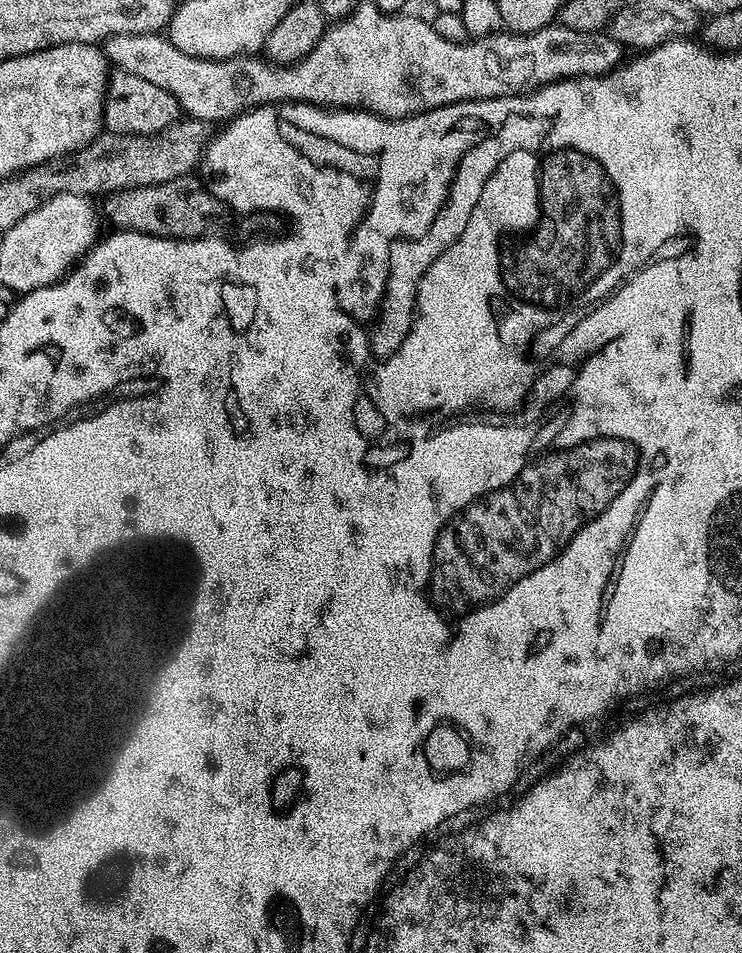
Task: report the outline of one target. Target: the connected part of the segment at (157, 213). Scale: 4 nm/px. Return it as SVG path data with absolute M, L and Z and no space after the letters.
M189 174L145 188L123 188L103 197L102 216L122 232L141 232L173 240L199 240L211 233L220 216L222 205L208 191L203 179Z

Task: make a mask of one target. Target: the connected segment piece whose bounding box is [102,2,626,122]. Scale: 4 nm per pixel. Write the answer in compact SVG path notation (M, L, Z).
M371 2L357 3L349 16L325 27L318 46L314 46L310 54L290 65L273 64L271 60L256 54L235 56L229 60L202 60L197 56L182 54L178 46L168 41L167 35L155 33L112 36L103 41L102 51L113 69L128 76L146 78L146 82L154 82L154 86L162 86L166 94L176 99L185 117L205 122L227 122L259 104L289 102L317 104L320 108L361 108L375 116L384 116L387 120L404 120L408 116L417 116L447 104L522 96L559 80L601 76L619 68L626 56L625 49L611 36L570 30L559 22L553 22L537 32L499 30L486 37L455 44L434 34L427 19L419 20L416 16L408 15L386 14Z

